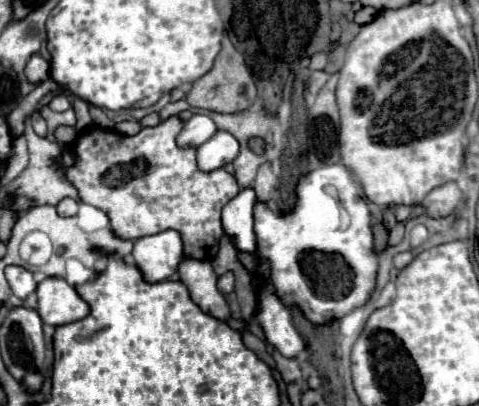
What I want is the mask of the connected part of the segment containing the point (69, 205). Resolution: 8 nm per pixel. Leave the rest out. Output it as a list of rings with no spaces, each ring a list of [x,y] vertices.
[[[66,197],[66,199],[62,199],[62,201],[56,205],[56,211],[58,211],[58,215],[62,215],[62,217],[76,215],[76,211],[78,211],[78,203],[76,203],[74,199]]]

